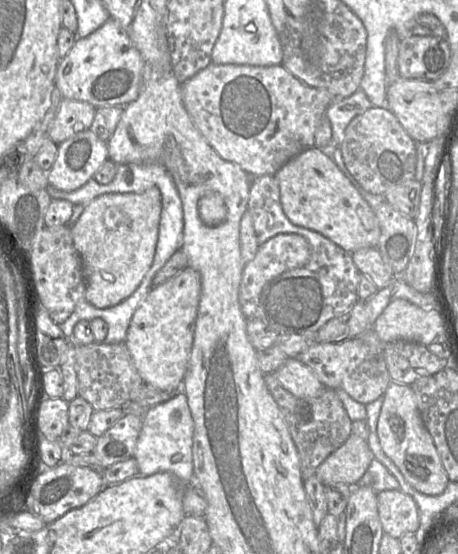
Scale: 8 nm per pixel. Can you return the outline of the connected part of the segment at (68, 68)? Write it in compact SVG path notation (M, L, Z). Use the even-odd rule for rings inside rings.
M110 18L100 28L84 38L77 38L70 51L58 63L55 86L63 98L87 102L95 108L126 106L135 101L141 90L144 61L120 23Z

